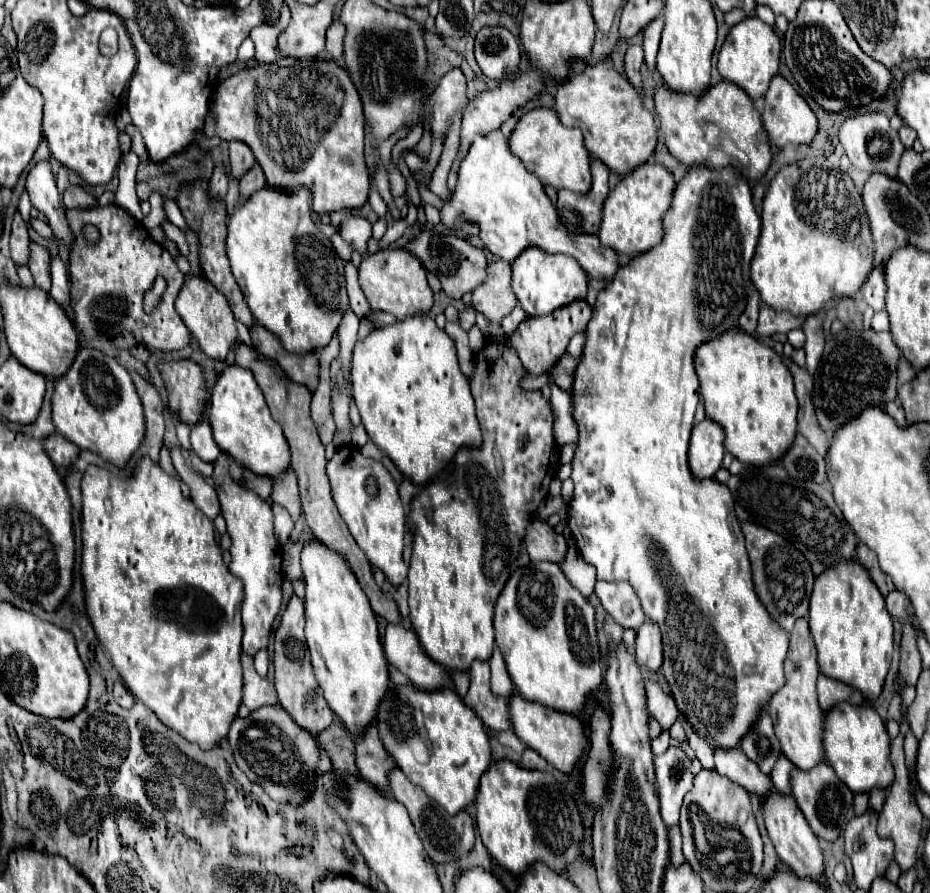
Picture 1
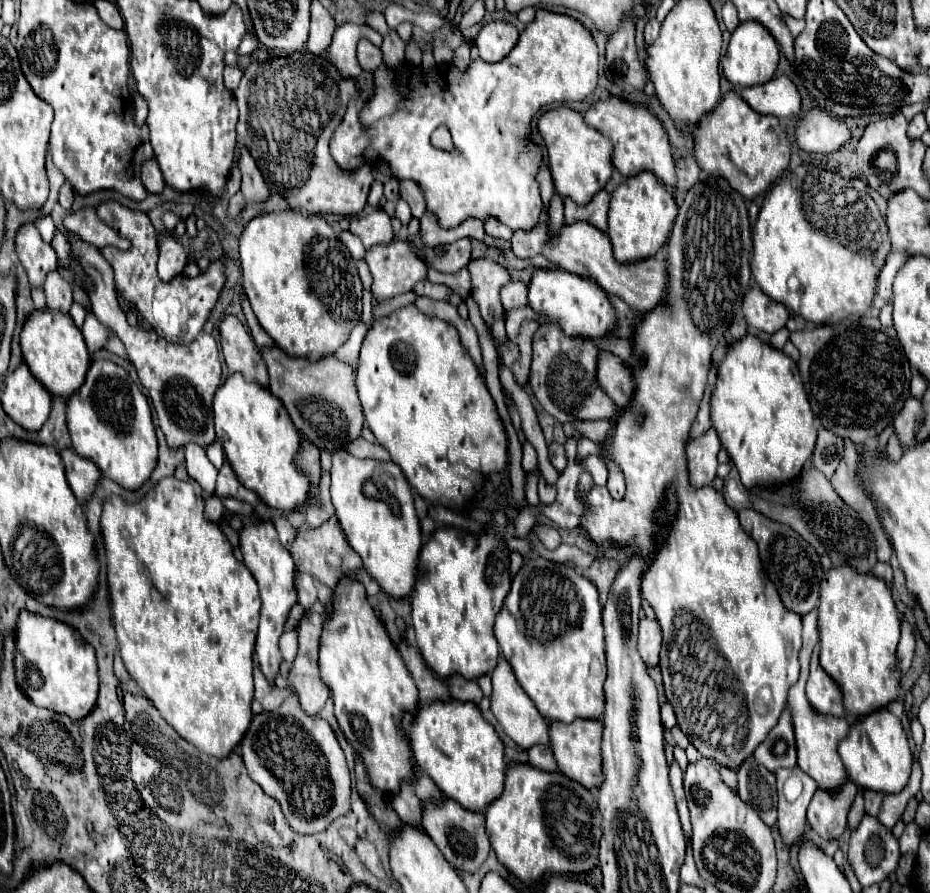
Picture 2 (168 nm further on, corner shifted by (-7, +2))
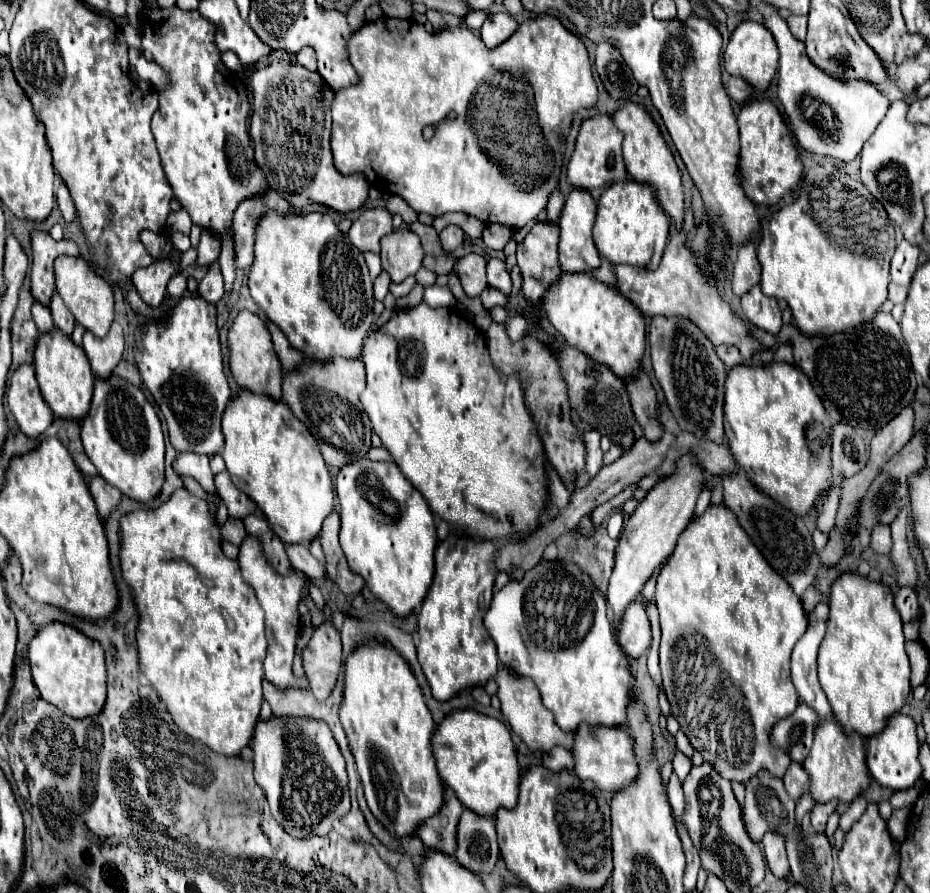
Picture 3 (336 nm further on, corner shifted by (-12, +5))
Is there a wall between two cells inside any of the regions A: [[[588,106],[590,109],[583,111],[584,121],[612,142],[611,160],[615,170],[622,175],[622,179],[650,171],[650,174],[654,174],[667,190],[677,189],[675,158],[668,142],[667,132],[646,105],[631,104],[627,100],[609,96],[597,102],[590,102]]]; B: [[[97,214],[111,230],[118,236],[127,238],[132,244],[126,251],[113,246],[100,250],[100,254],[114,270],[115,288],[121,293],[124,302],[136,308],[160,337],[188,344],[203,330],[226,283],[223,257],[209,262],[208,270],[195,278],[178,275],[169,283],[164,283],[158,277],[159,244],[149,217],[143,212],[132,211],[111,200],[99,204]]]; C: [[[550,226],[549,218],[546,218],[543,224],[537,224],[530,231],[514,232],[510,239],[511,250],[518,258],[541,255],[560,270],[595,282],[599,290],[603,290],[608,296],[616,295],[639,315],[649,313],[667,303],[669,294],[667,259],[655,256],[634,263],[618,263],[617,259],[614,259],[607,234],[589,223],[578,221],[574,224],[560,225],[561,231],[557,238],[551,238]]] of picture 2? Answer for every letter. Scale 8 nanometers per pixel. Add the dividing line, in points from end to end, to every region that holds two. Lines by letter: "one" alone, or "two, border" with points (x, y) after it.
A: one
B: one
C: one

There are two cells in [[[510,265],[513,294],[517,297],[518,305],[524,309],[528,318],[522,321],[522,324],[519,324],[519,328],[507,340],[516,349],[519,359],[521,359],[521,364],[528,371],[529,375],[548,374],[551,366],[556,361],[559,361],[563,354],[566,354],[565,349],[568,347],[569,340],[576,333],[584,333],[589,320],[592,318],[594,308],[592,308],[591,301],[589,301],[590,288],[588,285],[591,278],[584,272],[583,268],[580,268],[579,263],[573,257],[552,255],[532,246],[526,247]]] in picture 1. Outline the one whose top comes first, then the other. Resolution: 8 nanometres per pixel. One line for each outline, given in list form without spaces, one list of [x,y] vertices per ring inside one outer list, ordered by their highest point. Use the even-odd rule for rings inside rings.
[[[526,247],[511,265],[511,288],[518,305],[524,309],[527,316],[544,316],[554,313],[577,299],[589,299],[591,278],[580,268],[573,257],[552,255],[542,249]]]
[[[577,299],[560,309],[544,316],[528,316],[527,320],[519,324],[519,328],[513,333],[510,341],[511,346],[514,346],[521,364],[528,371],[529,375],[537,376],[539,374],[548,374],[551,366],[559,361],[559,358],[566,354],[569,340],[576,333],[584,333],[589,320],[592,318],[594,308],[591,306],[589,299]]]

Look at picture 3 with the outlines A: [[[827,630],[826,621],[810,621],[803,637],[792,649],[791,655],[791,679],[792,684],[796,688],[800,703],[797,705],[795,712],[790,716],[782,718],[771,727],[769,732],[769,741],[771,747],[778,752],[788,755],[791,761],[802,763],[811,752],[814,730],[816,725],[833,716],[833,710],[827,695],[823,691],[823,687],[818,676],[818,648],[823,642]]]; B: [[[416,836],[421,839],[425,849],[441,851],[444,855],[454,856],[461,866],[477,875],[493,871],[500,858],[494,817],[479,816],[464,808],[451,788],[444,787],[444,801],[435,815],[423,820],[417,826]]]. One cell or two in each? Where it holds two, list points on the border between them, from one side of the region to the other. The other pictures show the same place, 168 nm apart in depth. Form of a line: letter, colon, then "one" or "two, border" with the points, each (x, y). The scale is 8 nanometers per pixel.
A: two, border (800, 702), (806, 703), (821, 719)
B: two, border (464, 808), (456, 825), (454, 855)

